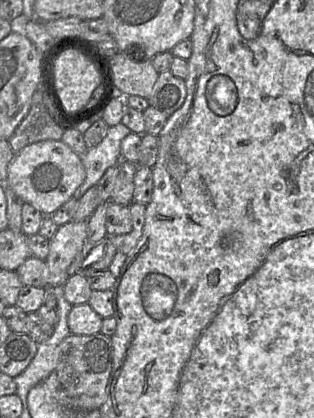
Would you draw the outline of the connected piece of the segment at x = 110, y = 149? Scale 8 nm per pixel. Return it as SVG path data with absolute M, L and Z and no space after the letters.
M121 122L111 126L99 145L88 148L84 154L79 155L85 169L85 179L74 192L74 198L79 200L91 186L97 184L107 168L122 161L121 141L130 132Z

